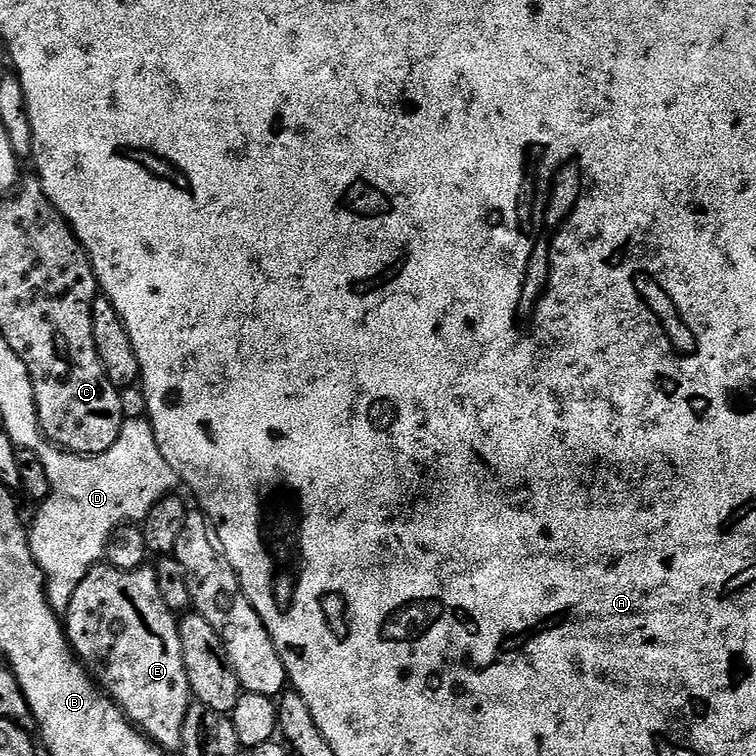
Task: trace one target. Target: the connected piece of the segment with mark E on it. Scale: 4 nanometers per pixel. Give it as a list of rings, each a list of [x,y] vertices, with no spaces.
[[[101,562],[78,582],[78,590],[70,598],[66,613],[68,640],[76,655],[84,661],[84,667],[92,673],[101,688],[124,711],[125,716],[165,753],[179,753],[182,728],[188,708],[194,703],[192,687],[182,658],[182,638],[177,613],[162,602],[162,590],[158,590],[155,567],[145,566],[134,570],[118,570],[113,564]]]

